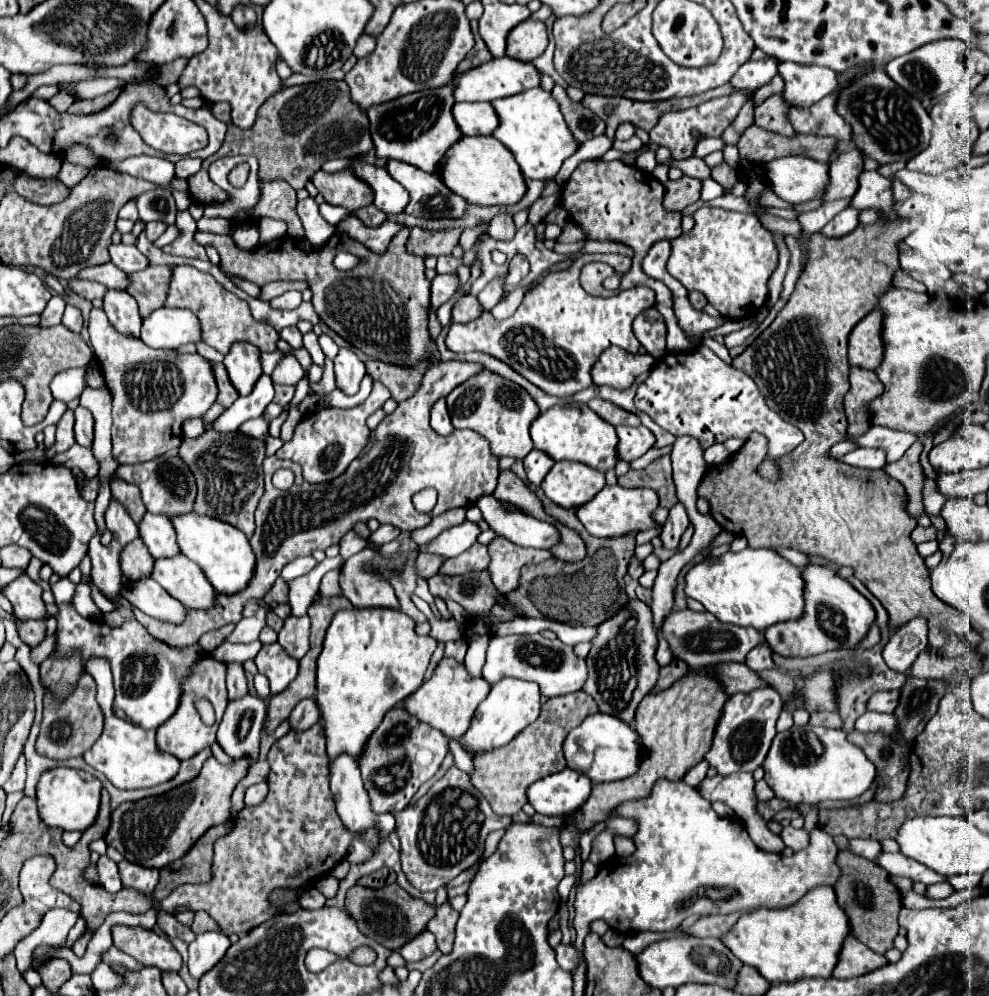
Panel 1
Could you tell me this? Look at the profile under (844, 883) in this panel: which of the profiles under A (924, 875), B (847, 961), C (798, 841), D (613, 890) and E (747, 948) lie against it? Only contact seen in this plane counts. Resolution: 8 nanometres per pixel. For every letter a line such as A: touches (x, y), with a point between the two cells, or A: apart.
A: touches (879, 866)
B: touches (865, 945)
C: apart
D: touches (837, 867)
E: touches (840, 909)

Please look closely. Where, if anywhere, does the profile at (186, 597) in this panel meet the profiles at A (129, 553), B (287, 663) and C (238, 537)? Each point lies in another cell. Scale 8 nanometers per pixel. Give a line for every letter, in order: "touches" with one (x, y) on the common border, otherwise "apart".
A: touches (152, 567)
B: apart
C: touches (201, 570)

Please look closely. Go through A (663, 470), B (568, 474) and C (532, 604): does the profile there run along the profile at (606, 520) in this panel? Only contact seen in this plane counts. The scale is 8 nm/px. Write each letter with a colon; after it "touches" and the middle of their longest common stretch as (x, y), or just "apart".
A: touches (642, 487)
B: touches (592, 497)
C: touches (596, 535)

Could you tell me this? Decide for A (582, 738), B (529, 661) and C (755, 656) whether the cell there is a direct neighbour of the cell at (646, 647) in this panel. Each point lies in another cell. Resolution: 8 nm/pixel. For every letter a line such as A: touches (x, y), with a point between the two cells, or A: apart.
A: touches (615, 717)
B: touches (588, 673)
C: apart

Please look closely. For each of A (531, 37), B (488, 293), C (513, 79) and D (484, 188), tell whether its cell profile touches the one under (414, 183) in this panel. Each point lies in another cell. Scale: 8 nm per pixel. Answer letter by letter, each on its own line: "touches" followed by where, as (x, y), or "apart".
A: apart
B: apart
C: apart
D: touches (451, 190)

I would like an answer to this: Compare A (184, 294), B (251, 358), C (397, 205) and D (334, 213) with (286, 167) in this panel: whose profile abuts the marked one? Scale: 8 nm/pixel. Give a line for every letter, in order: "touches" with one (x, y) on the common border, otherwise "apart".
A: apart
B: apart
C: touches (339, 158)
D: apart

